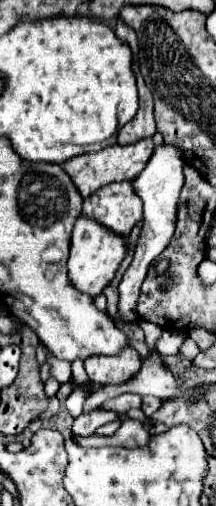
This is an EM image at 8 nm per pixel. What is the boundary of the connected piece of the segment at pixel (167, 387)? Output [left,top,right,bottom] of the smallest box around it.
[95,355,191,403]

